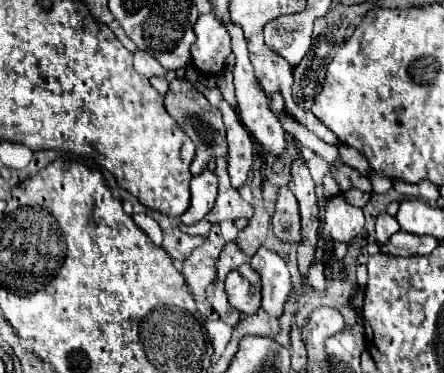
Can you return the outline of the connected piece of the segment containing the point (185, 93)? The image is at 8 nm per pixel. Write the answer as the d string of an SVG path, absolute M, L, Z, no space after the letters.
M172 80L168 94L166 94L166 110L168 114L178 122L178 126L196 142L196 158L190 166L192 176L202 174L208 168L208 162L216 156L224 156L226 154L226 128L222 122L222 114L218 108L212 108L210 102L206 100L206 96L202 92L198 92L190 82L186 80Z

